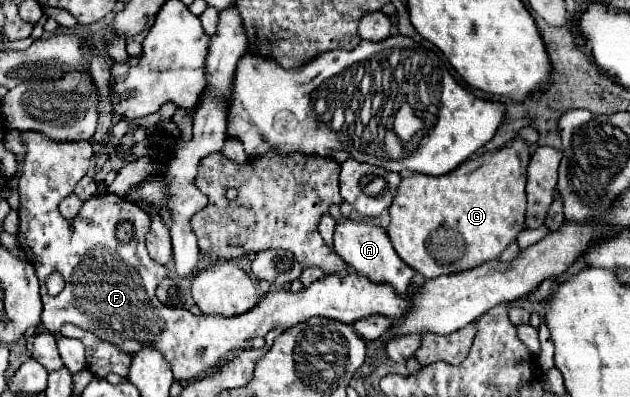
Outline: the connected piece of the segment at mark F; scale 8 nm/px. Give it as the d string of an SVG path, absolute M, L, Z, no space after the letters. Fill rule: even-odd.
M32 131L22 133L22 137L24 137L24 145L26 145L26 155L24 155L20 183L18 183L18 191L20 191L18 241L28 257L28 261L32 261L32 265L38 273L38 279L40 279L40 295L42 295L42 305L44 305L42 325L54 335L60 333L60 327L64 323L72 323L72 325L78 325L78 327L98 335L104 341L116 345L118 349L126 351L128 355L144 349L144 347L154 347L172 365L176 381L190 381L190 379L198 379L202 373L210 371L216 363L220 363L224 357L230 357L234 351L238 353L242 349L248 349L250 341L254 337L264 337L274 327L280 327L286 331L302 321L308 321L310 317L326 317L326 319L342 321L346 325L352 325L354 321L358 321L362 317L370 317L370 315L402 319L412 307L412 295L416 293L414 283L410 283L408 291L404 295L400 295L392 289L392 285L372 283L368 277L362 277L358 273L324 275L322 279L314 281L310 287L300 289L298 293L270 291L258 301L258 305L254 309L250 309L250 313L242 313L238 317L192 315L185 308L166 307L156 299L156 287L168 275L168 271L166 271L166 267L162 267L154 259L150 259L150 255L146 251L144 237L150 229L150 217L142 209L138 209L134 203L130 203L126 199L120 199L118 195L102 193L102 195L94 195L92 199L88 199L84 203L84 209L80 211L80 215L74 221L66 221L64 217L60 217L58 210L60 201L73 193L78 180L86 175L88 167L91 166L91 159L94 157L92 143L90 141L58 143L40 133L32 133ZM126 221L132 223L134 233L128 243L122 243L116 237L116 225L126 223ZM52 273L60 273L66 281L66 289L56 297L50 297L44 287L46 277Z

